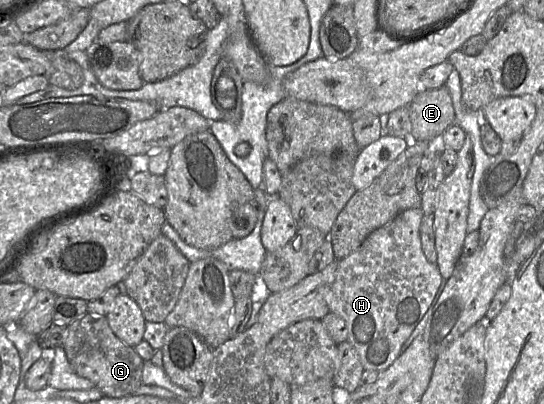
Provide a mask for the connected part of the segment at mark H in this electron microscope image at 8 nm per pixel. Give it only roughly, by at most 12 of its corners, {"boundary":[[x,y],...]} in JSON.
{"boundary":[[403,211],[339,260],[326,301],[381,373],[446,284]]}

